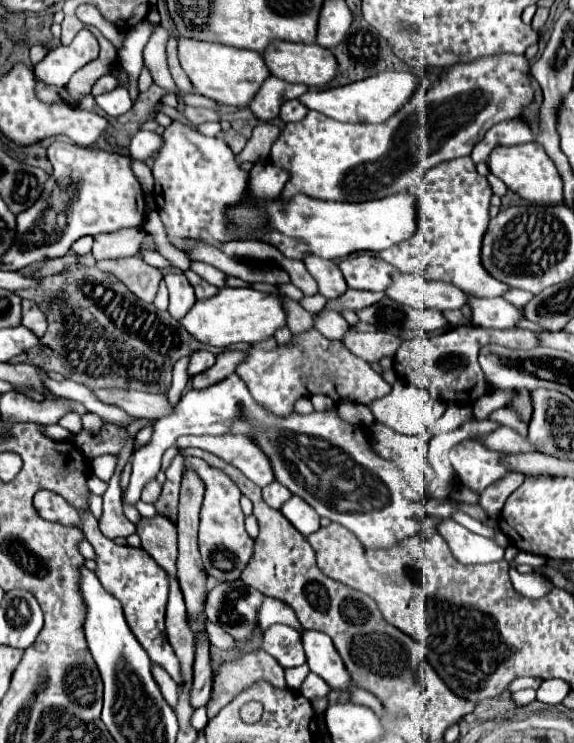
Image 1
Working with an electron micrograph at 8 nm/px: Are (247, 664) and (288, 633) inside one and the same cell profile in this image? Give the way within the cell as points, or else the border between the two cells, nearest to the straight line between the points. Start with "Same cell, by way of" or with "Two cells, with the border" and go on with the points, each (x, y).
Two cells, with the border (261, 648), (265, 652), (268, 652), (271, 656), (273, 656), (273, 658), (284, 669)

